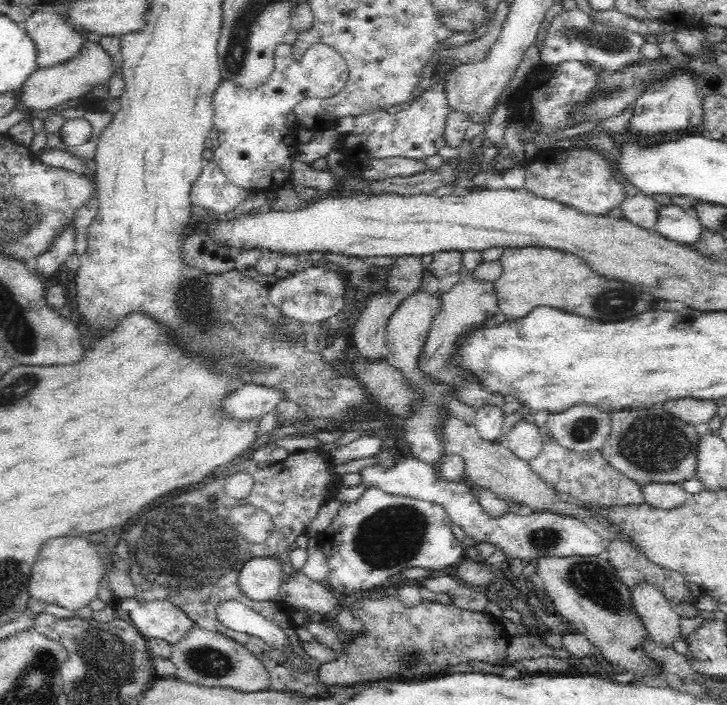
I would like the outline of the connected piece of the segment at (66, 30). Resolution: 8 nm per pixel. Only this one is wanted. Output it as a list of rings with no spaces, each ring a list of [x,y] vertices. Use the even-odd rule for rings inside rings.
[[[57,4],[39,8],[25,22],[26,34],[36,47],[36,66],[43,69],[74,60],[81,55],[85,34],[74,30]]]

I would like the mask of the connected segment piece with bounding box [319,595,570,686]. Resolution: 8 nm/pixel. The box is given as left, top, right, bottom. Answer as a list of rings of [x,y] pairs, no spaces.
[[[386,596],[378,600],[362,600],[356,602],[351,608],[354,618],[363,622],[365,633],[352,639],[341,635],[343,644],[341,654],[336,653],[336,660],[320,665],[319,680],[324,685],[351,686],[368,680],[384,680],[384,678],[398,678],[398,680],[414,680],[416,676],[436,674],[440,670],[446,670],[454,664],[464,664],[468,660],[480,660],[488,662],[490,666],[514,666],[522,675],[557,674],[564,672],[570,666],[570,658],[555,658],[554,656],[540,656],[540,658],[524,659],[519,662],[506,662],[506,648],[510,636],[500,623],[500,618],[495,618],[485,612],[464,610],[452,604],[441,602],[422,601],[413,607],[407,607],[399,598]]]

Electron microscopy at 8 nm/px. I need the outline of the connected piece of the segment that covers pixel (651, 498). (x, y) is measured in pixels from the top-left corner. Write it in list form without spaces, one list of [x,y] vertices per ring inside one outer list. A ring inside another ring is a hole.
[[[650,483],[642,490],[646,503],[664,510],[681,507],[690,496],[683,489],[683,483]]]

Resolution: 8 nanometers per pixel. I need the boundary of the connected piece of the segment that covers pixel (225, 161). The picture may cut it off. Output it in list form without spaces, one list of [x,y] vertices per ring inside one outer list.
[[[285,42],[274,50],[274,70],[268,76],[268,81],[254,89],[238,87],[227,78],[221,78],[218,88],[212,98],[213,125],[218,130],[219,146],[214,151],[213,161],[222,169],[226,178],[238,186],[243,186],[249,192],[268,193],[274,186],[289,180],[290,164],[292,164],[293,148],[296,142],[293,139],[294,123],[291,119],[291,110],[305,98],[330,98],[342,91],[349,78],[349,68],[344,57],[327,44],[312,44],[302,60],[294,60],[293,47]]]

